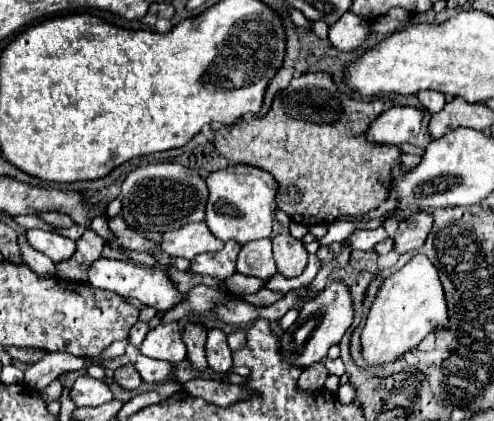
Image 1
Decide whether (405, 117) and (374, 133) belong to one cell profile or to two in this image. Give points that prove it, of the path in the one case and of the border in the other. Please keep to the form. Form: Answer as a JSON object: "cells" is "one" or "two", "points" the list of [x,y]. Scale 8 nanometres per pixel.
{"cells":"one","points":[[398,133]]}

